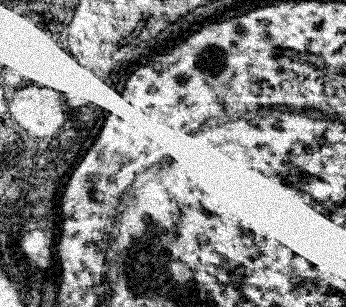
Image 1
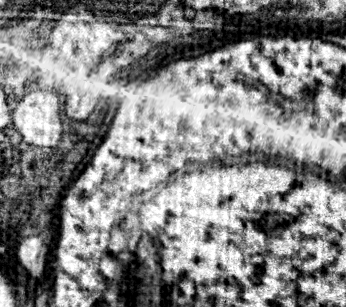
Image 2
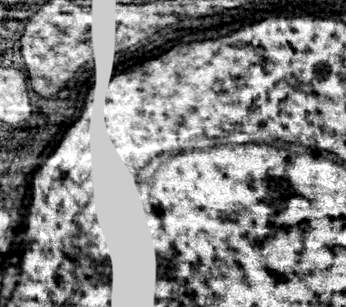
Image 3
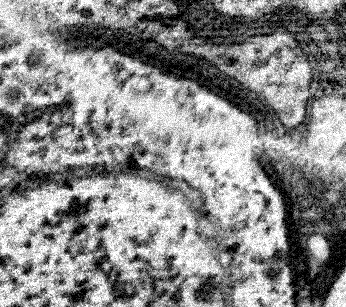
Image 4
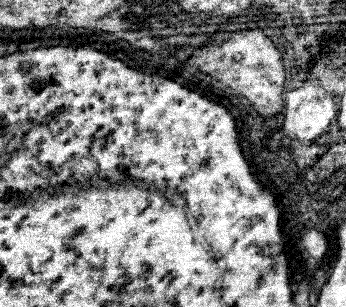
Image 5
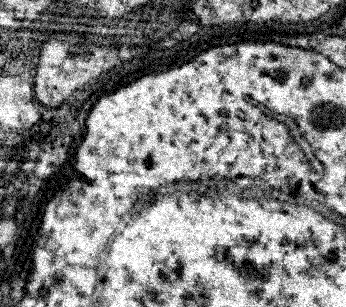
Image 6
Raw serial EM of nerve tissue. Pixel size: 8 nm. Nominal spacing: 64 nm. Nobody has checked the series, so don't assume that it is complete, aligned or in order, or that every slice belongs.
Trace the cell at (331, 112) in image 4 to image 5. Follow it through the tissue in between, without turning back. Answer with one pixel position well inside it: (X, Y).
(308, 110)

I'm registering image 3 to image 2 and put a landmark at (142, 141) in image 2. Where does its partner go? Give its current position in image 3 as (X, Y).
(125, 115)

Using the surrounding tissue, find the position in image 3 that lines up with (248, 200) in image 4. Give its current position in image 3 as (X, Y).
(71, 179)

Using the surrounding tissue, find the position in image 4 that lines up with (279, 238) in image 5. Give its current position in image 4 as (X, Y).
(281, 240)

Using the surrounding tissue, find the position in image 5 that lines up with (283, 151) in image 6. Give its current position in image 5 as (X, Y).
(34, 159)

